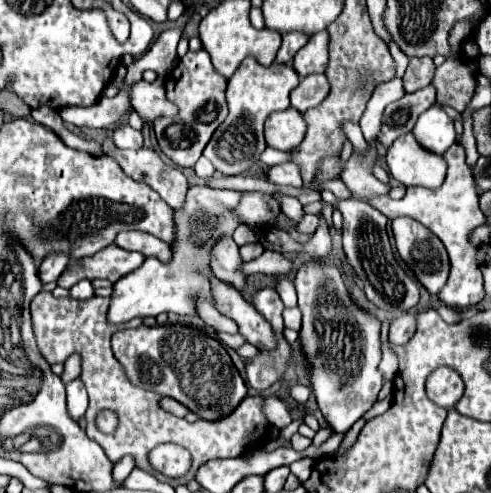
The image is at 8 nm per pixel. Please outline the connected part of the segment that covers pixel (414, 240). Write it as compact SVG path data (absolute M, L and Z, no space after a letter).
M395 218L391 222L391 228L401 260L415 274L415 278L427 288L429 294L439 294L449 276L449 258L447 258L447 250L443 250L443 242L437 236L431 236L431 232L423 228L423 224L411 218Z

